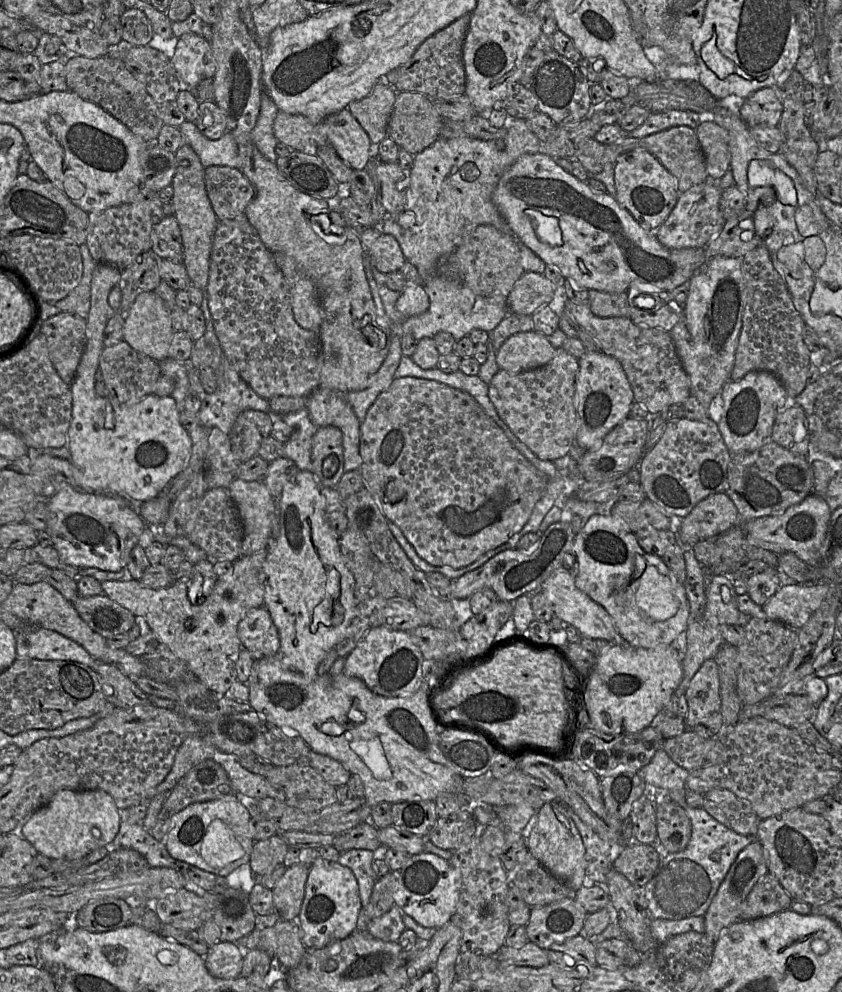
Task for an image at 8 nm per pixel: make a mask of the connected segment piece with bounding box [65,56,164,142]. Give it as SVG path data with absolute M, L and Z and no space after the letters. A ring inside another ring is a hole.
M68 56L65 65L65 79L68 90L100 106L146 142L156 141L164 125L157 114L158 104L148 94L145 86L127 70L121 60L112 56L97 58Z

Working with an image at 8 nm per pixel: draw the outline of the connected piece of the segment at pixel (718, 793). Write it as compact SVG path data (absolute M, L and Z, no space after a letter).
M722 788L712 789L703 796L703 809L715 820L738 834L756 837L761 819L749 801Z

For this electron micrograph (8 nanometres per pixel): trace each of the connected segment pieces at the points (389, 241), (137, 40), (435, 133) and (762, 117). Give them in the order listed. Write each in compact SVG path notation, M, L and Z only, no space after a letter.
M381 233L374 241L368 255L373 266L382 273L399 271L406 260L398 241L387 233Z
M141 6L126 9L120 17L120 24L121 40L133 46L147 45L154 38L151 23Z
M398 92L391 113L387 137L399 148L416 155L440 136L444 119L430 98L418 92Z
M763 88L747 97L740 107L739 115L748 128L777 127L783 105L777 91Z

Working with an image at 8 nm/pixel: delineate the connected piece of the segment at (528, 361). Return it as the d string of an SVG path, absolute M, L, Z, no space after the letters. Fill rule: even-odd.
M535 330L518 332L497 350L497 364L500 369L518 373L547 364L555 352L547 336Z

